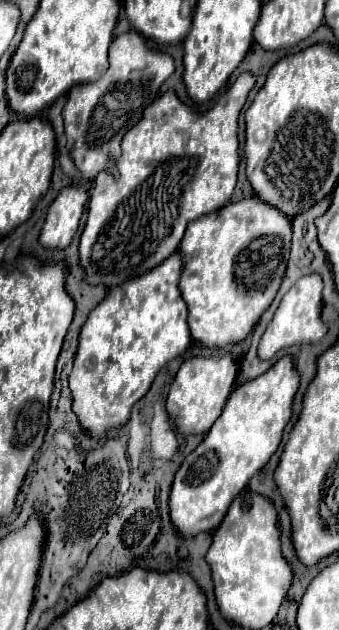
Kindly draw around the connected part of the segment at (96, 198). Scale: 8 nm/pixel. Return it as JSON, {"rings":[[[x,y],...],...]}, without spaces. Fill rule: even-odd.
{"rings":[[[241,74],[235,84],[225,94],[221,94],[215,106],[207,114],[199,116],[199,120],[191,110],[177,112],[183,102],[179,102],[175,92],[169,90],[157,98],[157,102],[145,110],[145,118],[141,118],[141,122],[133,126],[129,134],[125,134],[121,142],[123,154],[117,160],[119,178],[113,178],[111,174],[99,174],[91,188],[89,218],[79,244],[79,264],[85,270],[85,280],[89,284],[113,288],[149,272],[177,252],[177,246],[191,220],[215,212],[229,202],[237,184],[239,168],[237,118],[253,84],[255,78],[251,74]],[[179,114],[183,118],[181,124],[177,120]]]}

